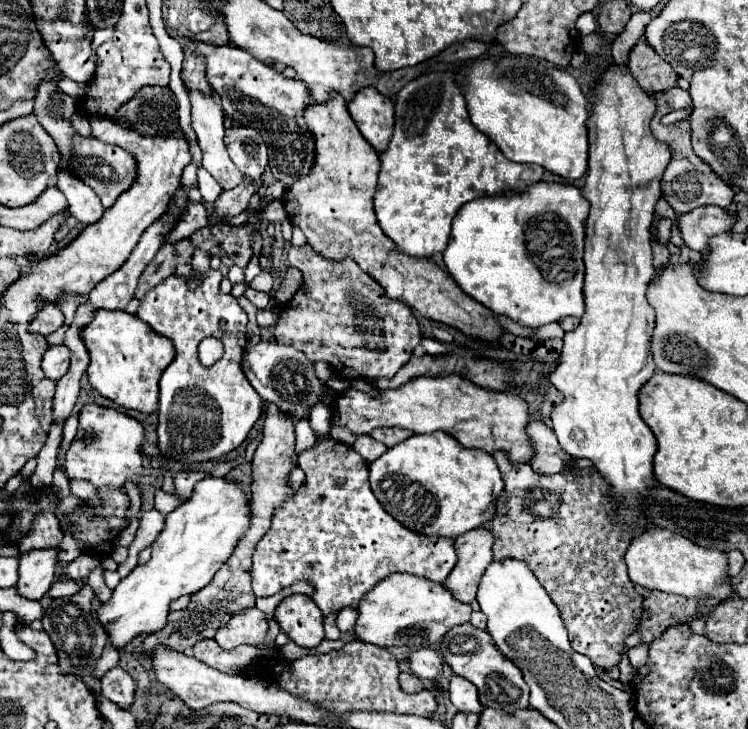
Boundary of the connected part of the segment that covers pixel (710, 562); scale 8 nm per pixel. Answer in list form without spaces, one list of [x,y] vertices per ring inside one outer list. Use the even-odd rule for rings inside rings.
[[[647,529],[633,537],[625,553],[627,573],[633,585],[645,589],[657,589],[681,597],[731,597],[731,585],[727,575],[727,555],[721,551],[705,549],[669,529]]]

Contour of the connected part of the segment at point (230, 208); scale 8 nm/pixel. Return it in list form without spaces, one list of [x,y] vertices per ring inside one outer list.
[[[245,177],[243,183],[235,189],[223,191],[221,197],[215,203],[215,213],[213,217],[209,217],[211,223],[219,223],[219,215],[227,215],[227,217],[235,217],[239,213],[243,213],[249,207],[249,199],[263,187],[263,179],[251,179]]]

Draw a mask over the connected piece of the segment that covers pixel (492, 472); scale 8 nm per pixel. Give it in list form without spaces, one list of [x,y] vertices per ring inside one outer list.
[[[435,431],[431,435],[413,435],[407,441],[385,451],[377,461],[369,465],[371,489],[381,507],[403,527],[425,535],[425,537],[447,537],[457,539],[459,535],[477,529],[481,523],[495,515],[495,489],[503,489],[501,473],[493,457],[479,449],[465,449],[451,435]]]

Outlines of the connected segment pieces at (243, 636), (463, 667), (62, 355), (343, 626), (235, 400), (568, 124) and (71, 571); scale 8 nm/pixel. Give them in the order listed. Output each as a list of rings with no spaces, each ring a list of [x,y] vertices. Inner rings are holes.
[[[253,607],[247,611],[235,613],[227,625],[219,627],[215,641],[225,651],[235,649],[237,645],[263,647],[267,645],[267,631],[269,631],[269,623],[267,623],[265,613]]]
[[[471,623],[453,627],[441,641],[441,657],[453,669],[455,675],[465,677],[479,689],[479,701],[483,707],[503,709],[503,711],[519,711],[529,709],[529,687],[519,671],[493,643],[487,631],[473,627]]]
[[[65,345],[49,347],[43,355],[41,367],[43,367],[43,373],[47,379],[59,381],[69,369],[69,349]]]
[[[345,607],[345,611],[339,611],[337,615],[337,627],[341,631],[351,631],[357,621],[357,611],[353,607]]]
[[[209,269],[203,275],[191,271],[187,277],[173,273],[141,299],[135,313],[155,333],[171,339],[177,351],[159,383],[157,435],[161,453],[171,461],[187,465],[223,457],[239,447],[263,411],[259,393],[241,369],[241,355],[247,345],[247,315],[233,295],[219,291],[221,277],[219,269]],[[195,277],[199,277],[199,285],[189,289],[187,283]],[[205,337],[217,337],[225,349],[223,357],[211,367],[203,367],[197,357],[197,345]]]
[[[499,57],[475,61],[467,67],[459,67],[457,75],[463,75],[461,87],[467,95],[467,107],[471,123],[487,133],[501,153],[515,163],[541,165],[567,181],[577,181],[587,173],[589,141],[587,141],[587,99],[583,97],[579,83],[567,71],[541,63],[533,57]]]
[[[81,553],[81,555],[79,555],[75,561],[71,561],[67,567],[63,565],[61,573],[63,573],[65,577],[69,577],[69,579],[87,579],[87,575],[89,575],[97,565],[99,565],[99,559],[91,557],[89,553],[87,553],[87,555]]]

